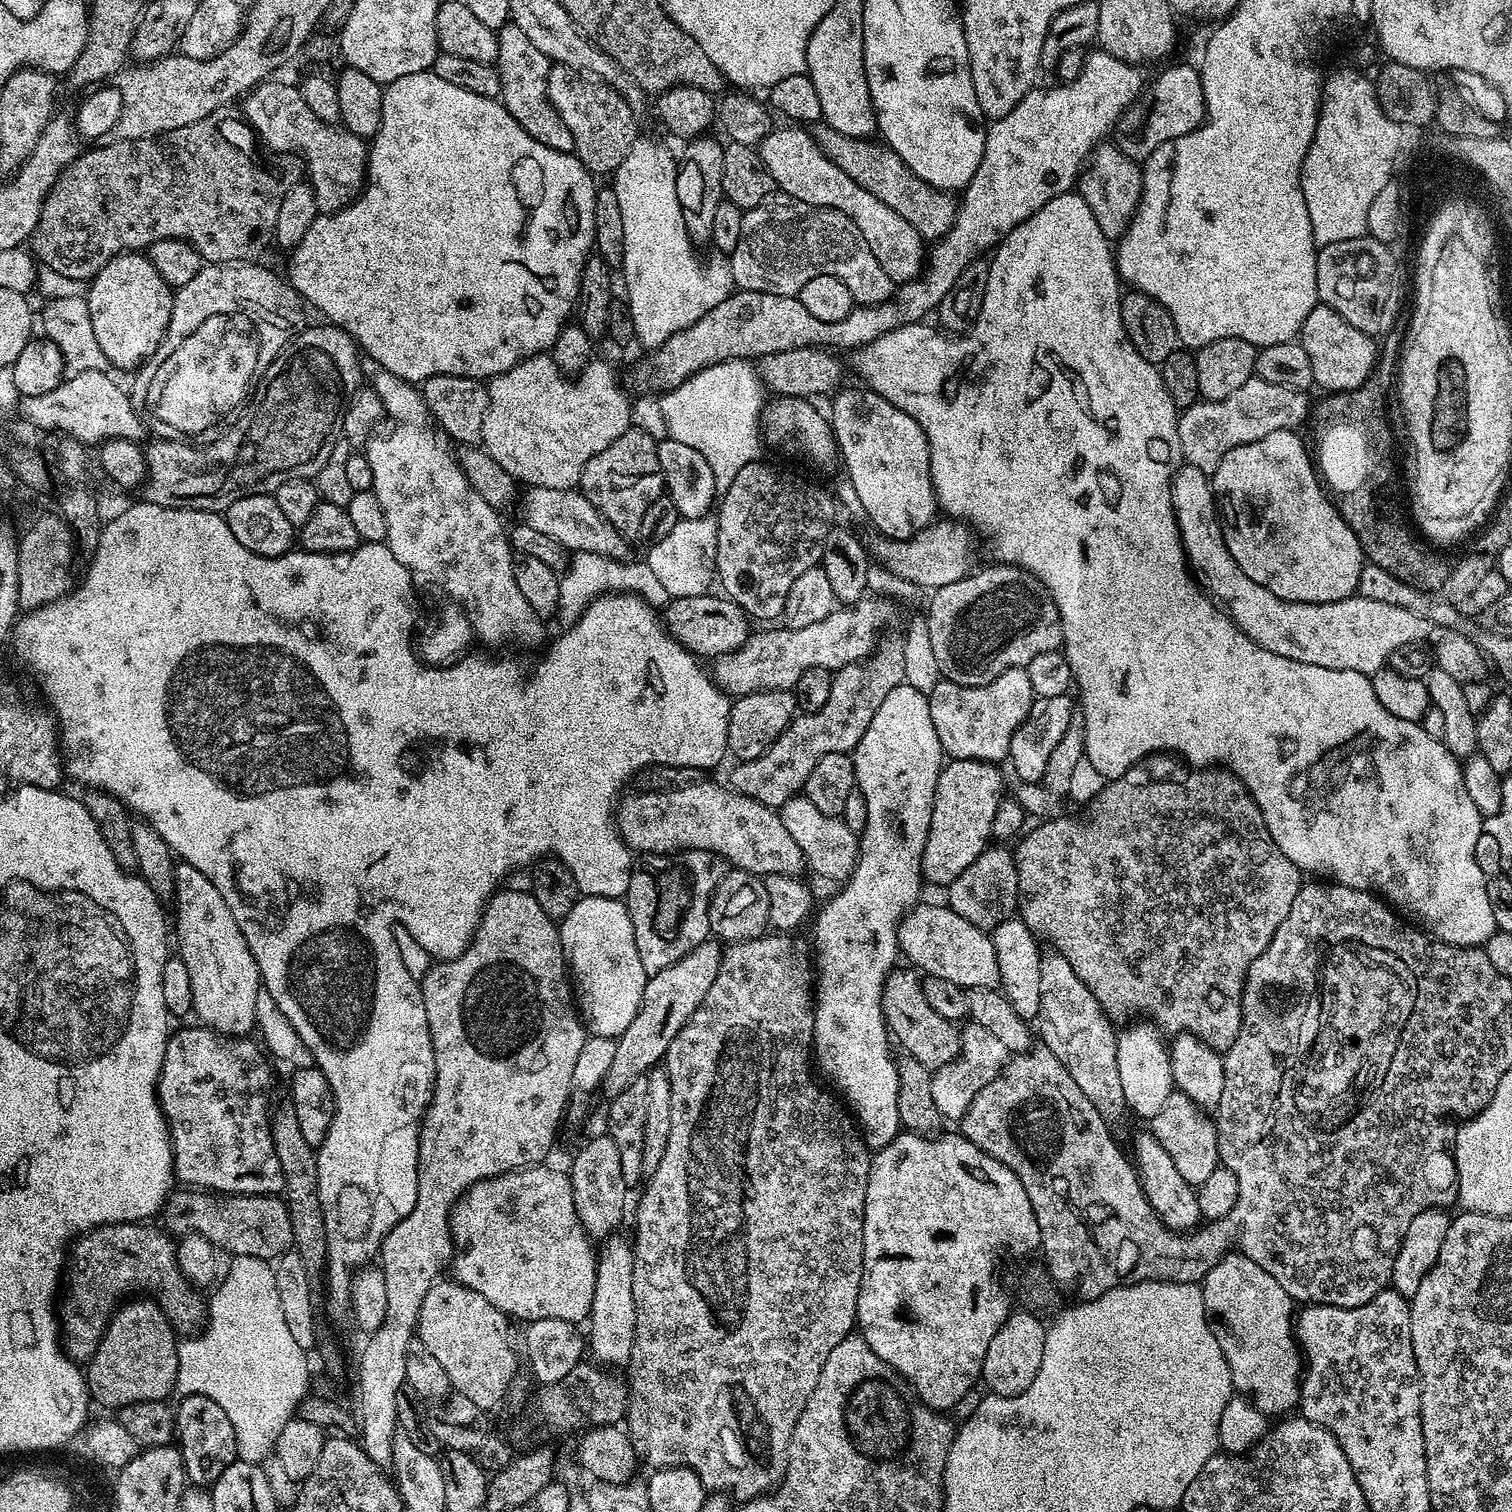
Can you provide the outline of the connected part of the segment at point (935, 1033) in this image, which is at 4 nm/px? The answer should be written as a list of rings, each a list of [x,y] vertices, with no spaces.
[[[897,966],[888,973],[888,981],[882,990],[882,1010],[891,1039],[897,1045],[900,1043],[903,1051],[922,1066],[931,1070],[945,1068],[959,1056],[961,1031],[953,1021],[942,1018],[942,1014],[937,1014],[930,1002],[926,1002],[924,986],[915,967]]]

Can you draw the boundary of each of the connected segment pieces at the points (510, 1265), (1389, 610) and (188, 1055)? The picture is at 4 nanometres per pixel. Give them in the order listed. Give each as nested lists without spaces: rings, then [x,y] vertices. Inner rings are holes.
[[[529,1166],[520,1168],[516,1172],[507,1172],[501,1176],[495,1176],[489,1180],[479,1180],[473,1188],[468,1189],[460,1197],[458,1203],[453,1205],[450,1217],[452,1222],[452,1243],[455,1248],[450,1261],[450,1272],[462,1286],[482,1294],[482,1298],[486,1298],[486,1302],[493,1304],[495,1308],[509,1318],[517,1316],[518,1319],[524,1320],[523,1322],[541,1320],[542,1318],[560,1318],[562,1322],[570,1322],[580,1326],[592,1315],[598,1252],[574,1210],[574,1194],[572,1193],[572,1182],[569,1173],[567,1171],[559,1172],[556,1168],[544,1167],[548,1166]]]
[[[1190,463],[1181,466],[1172,478],[1172,509],[1176,515],[1180,540],[1184,543],[1184,555],[1188,558],[1191,571],[1200,572],[1199,583],[1203,585],[1208,595],[1223,605],[1233,622],[1258,646],[1274,654],[1282,654],[1294,662],[1306,662],[1310,666],[1330,670],[1358,670],[1365,674],[1375,674],[1385,667],[1386,661],[1396,647],[1406,646],[1407,643],[1424,642],[1428,636],[1426,644],[1434,657],[1435,667],[1441,668],[1462,685],[1485,679],[1486,661],[1477,644],[1469,637],[1467,640],[1460,630],[1435,627],[1429,624],[1426,618],[1418,618],[1418,614],[1410,614],[1410,610],[1402,610],[1402,606],[1374,602],[1359,594],[1325,604],[1289,604],[1288,601],[1279,600],[1274,594],[1270,594],[1270,590],[1258,586],[1258,582],[1250,582],[1250,578],[1242,574],[1242,570],[1228,552],[1228,547],[1224,545],[1222,524],[1218,519],[1218,501],[1210,483],[1209,473],[1198,470]]]
[[[195,1027],[184,1028],[181,1032],[173,1031],[169,1035],[160,1080],[156,1084],[156,1099],[160,1102],[172,1139],[175,1179],[184,1183],[181,1185],[196,1190],[211,1190],[216,1194],[270,1196],[283,1193],[284,1179],[272,1141],[270,1103],[268,1104],[268,1095],[272,1092],[269,1057],[252,1038],[221,1038],[219,1033],[210,1028]],[[200,1132],[205,1132],[212,1139],[212,1144],[216,1147],[216,1164],[212,1164],[211,1146],[200,1144]]]

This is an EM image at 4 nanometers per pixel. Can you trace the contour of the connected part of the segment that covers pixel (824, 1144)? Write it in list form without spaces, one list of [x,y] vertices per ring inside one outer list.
[[[765,934],[765,935],[763,935],[763,936],[759,936],[759,937],[758,937],[758,939],[756,939],[756,940],[741,940],[741,941],[739,941],[739,942],[732,942],[732,943],[729,943],[729,944],[728,944],[728,945],[727,945],[727,947],[725,947],[725,948],[724,948],[724,949],[723,949],[723,953],[724,953],[724,957],[723,957],[723,958],[722,958],[722,962],[721,962],[721,963],[720,963],[720,972],[719,972],[719,973],[718,973],[718,974],[717,974],[717,975],[716,975],[716,977],[715,977],[715,978],[714,978],[714,986],[710,986],[710,990],[706,990],[706,998],[702,998],[702,1002],[701,1002],[701,1003],[700,1003],[700,1005],[699,1005],[699,1006],[698,1006],[698,1010],[694,1010],[694,1014],[693,1014],[693,1015],[692,1015],[692,1017],[691,1017],[691,1018],[690,1018],[690,1019],[688,1019],[688,1021],[687,1021],[687,1022],[686,1022],[686,1026],[682,1026],[682,1030],[678,1030],[678,1034],[677,1034],[677,1035],[676,1035],[676,1037],[675,1037],[675,1038],[674,1038],[674,1042],[670,1042],[670,1046],[669,1046],[669,1047],[668,1047],[668,1053],[666,1053],[666,1054],[665,1054],[665,1055],[664,1055],[664,1059],[663,1059],[663,1061],[662,1061],[662,1064],[663,1064],[663,1067],[665,1067],[665,1068],[667,1068],[667,1070],[668,1070],[668,1077],[669,1077],[669,1078],[670,1078],[670,1138],[669,1138],[669,1140],[668,1140],[668,1141],[667,1141],[667,1142],[666,1142],[666,1154],[662,1154],[662,1162],[658,1162],[658,1170],[654,1170],[654,1174],[653,1174],[653,1175],[652,1175],[652,1176],[650,1176],[650,1177],[647,1177],[647,1180],[646,1180],[646,1183],[645,1183],[645,1184],[644,1184],[644,1185],[643,1185],[643,1188],[644,1188],[644,1187],[645,1187],[645,1188],[644,1188],[644,1193],[642,1193],[642,1194],[641,1194],[641,1196],[640,1196],[640,1205],[638,1205],[638,1206],[637,1206],[637,1208],[636,1208],[636,1240],[635,1240],[635,1239],[634,1239],[634,1245],[633,1245],[633,1247],[632,1247],[632,1265],[633,1265],[633,1266],[634,1266],[634,1314],[635,1314],[635,1315],[636,1315],[636,1322],[635,1322],[635,1326],[634,1326],[634,1350],[633,1350],[633,1351],[632,1351],[632,1359],[631,1359],[631,1361],[630,1361],[630,1369],[631,1369],[631,1368],[632,1368],[632,1377],[630,1377],[630,1378],[629,1378],[629,1377],[627,1377],[627,1380],[626,1380],[626,1383],[627,1383],[627,1386],[628,1386],[628,1414],[627,1414],[627,1417],[626,1417],[626,1431],[627,1431],[627,1433],[628,1433],[628,1437],[630,1437],[630,1439],[631,1439],[631,1440],[632,1440],[632,1445],[633,1445],[633,1446],[634,1446],[634,1450],[635,1450],[635,1451],[636,1451],[636,1454],[637,1454],[637,1457],[639,1457],[639,1459],[640,1459],[640,1460],[641,1460],[641,1461],[643,1461],[643,1463],[644,1463],[644,1460],[645,1460],[645,1462],[646,1462],[646,1463],[648,1463],[648,1464],[649,1464],[649,1466],[650,1466],[650,1467],[649,1467],[649,1469],[652,1469],[652,1470],[655,1470],[655,1469],[658,1469],[658,1468],[688,1468],[688,1469],[690,1469],[690,1471],[691,1471],[691,1472],[693,1472],[693,1473],[694,1473],[694,1474],[698,1474],[698,1478],[699,1478],[699,1479],[700,1479],[700,1481],[701,1481],[701,1482],[702,1482],[702,1486],[703,1486],[703,1487],[704,1487],[704,1489],[705,1489],[705,1490],[707,1490],[707,1491],[708,1491],[708,1492],[709,1492],[709,1493],[713,1493],[713,1492],[722,1492],[722,1493],[725,1493],[725,1494],[730,1494],[730,1496],[731,1496],[731,1499],[732,1499],[732,1500],[733,1500],[733,1501],[736,1501],[736,1502],[743,1502],[743,1501],[746,1501],[746,1500],[754,1500],[754,1499],[756,1499],[756,1497],[758,1497],[758,1496],[762,1496],[762,1495],[765,1495],[765,1494],[768,1494],[768,1493],[771,1493],[771,1492],[772,1492],[772,1491],[773,1491],[773,1489],[775,1489],[775,1488],[776,1488],[776,1487],[777,1487],[777,1485],[779,1485],[779,1483],[780,1483],[780,1481],[781,1481],[781,1480],[783,1480],[783,1479],[784,1479],[784,1471],[785,1471],[785,1470],[786,1470],[786,1466],[787,1466],[787,1465],[788,1465],[788,1447],[789,1447],[789,1446],[790,1446],[790,1442],[791,1442],[791,1441],[792,1441],[792,1435],[793,1435],[793,1434],[794,1434],[794,1426],[795,1426],[795,1425],[796,1425],[796,1423],[797,1423],[797,1422],[798,1422],[798,1418],[799,1418],[799,1417],[800,1417],[800,1415],[801,1415],[801,1414],[802,1414],[802,1410],[806,1410],[806,1402],[810,1402],[810,1394],[814,1394],[814,1386],[818,1386],[818,1374],[822,1374],[822,1366],[826,1366],[826,1358],[830,1358],[830,1350],[834,1350],[834,1346],[838,1346],[838,1342],[842,1342],[842,1338],[846,1338],[846,1337],[847,1337],[847,1336],[849,1336],[849,1335],[850,1335],[850,1333],[851,1333],[851,1332],[852,1332],[852,1331],[853,1331],[853,1328],[854,1328],[854,1325],[855,1325],[855,1324],[856,1324],[856,1307],[857,1307],[857,1306],[858,1306],[858,1294],[859,1294],[859,1293],[860,1293],[860,1287],[861,1287],[861,1286],[862,1286],[862,1274],[863,1274],[863,1273],[864,1273],[864,1235],[863,1235],[863,1234],[862,1234],[862,1226],[863,1226],[863,1225],[864,1225],[864,1207],[865,1207],[865,1206],[866,1206],[866,1182],[867,1182],[867,1181],[868,1181],[868,1175],[869,1175],[869,1174],[870,1174],[870,1166],[871,1166],[871,1165],[872,1165],[872,1157],[873,1157],[873,1153],[872,1153],[872,1152],[871,1152],[871,1151],[870,1151],[870,1149],[869,1149],[869,1147],[868,1147],[868,1145],[867,1145],[867,1144],[865,1144],[865,1143],[864,1143],[864,1138],[863,1138],[863,1135],[862,1135],[862,1133],[861,1133],[861,1131],[860,1131],[860,1129],[859,1129],[859,1127],[857,1127],[857,1125],[856,1125],[856,1124],[855,1124],[855,1123],[854,1123],[854,1120],[853,1120],[853,1117],[852,1117],[852,1116],[851,1116],[851,1115],[849,1115],[849,1113],[848,1113],[848,1112],[847,1112],[847,1111],[846,1111],[846,1108],[845,1108],[845,1105],[844,1105],[844,1104],[843,1104],[843,1103],[841,1103],[841,1101],[840,1101],[840,1100],[839,1100],[839,1099],[837,1099],[837,1097],[836,1097],[836,1096],[835,1096],[835,1095],[833,1095],[833,1093],[832,1093],[832,1092],[831,1092],[831,1091],[829,1091],[829,1092],[830,1092],[830,1093],[828,1093],[828,1092],[823,1092],[823,1090],[822,1090],[822,1089],[820,1089],[820,1088],[819,1088],[819,1086],[818,1086],[818,1085],[816,1085],[816,1084],[815,1084],[815,1082],[814,1082],[814,1081],[812,1081],[812,1076],[811,1076],[811,1074],[810,1074],[810,1073],[808,1073],[808,1060],[809,1060],[809,1064],[810,1064],[810,1057],[811,1057],[811,1056],[812,1056],[812,1055],[813,1055],[813,1052],[814,1052],[814,1049],[813,1049],[813,1046],[812,1046],[812,1035],[813,1035],[813,1034],[814,1034],[814,1014],[815,1014],[815,1013],[816,1013],[816,1009],[815,1009],[815,1007],[814,1007],[814,960],[813,960],[813,957],[812,957],[812,956],[811,956],[811,955],[810,955],[810,944],[809,944],[809,941],[808,941],[808,944],[807,944],[807,942],[806,942],[806,941],[804,941],[804,940],[799,940],[799,938],[798,938],[798,937],[799,937],[799,935],[796,935],[796,934]]]

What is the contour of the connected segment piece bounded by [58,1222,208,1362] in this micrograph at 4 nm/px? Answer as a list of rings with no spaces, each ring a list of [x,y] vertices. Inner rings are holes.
[[[144,1222],[103,1224],[101,1228],[92,1228],[86,1233],[77,1235],[71,1245],[70,1255],[66,1260],[68,1293],[65,1294],[64,1300],[62,1296],[62,1307],[58,1312],[62,1347],[71,1360],[87,1362],[92,1359],[92,1355],[98,1350],[104,1331],[108,1328],[113,1312],[121,1301],[133,1294],[151,1294],[177,1333],[196,1334],[203,1329],[208,1318],[208,1306],[205,1297],[200,1297],[196,1293],[199,1291],[182,1274],[177,1241],[167,1231],[159,1227],[147,1228],[148,1226]]]

